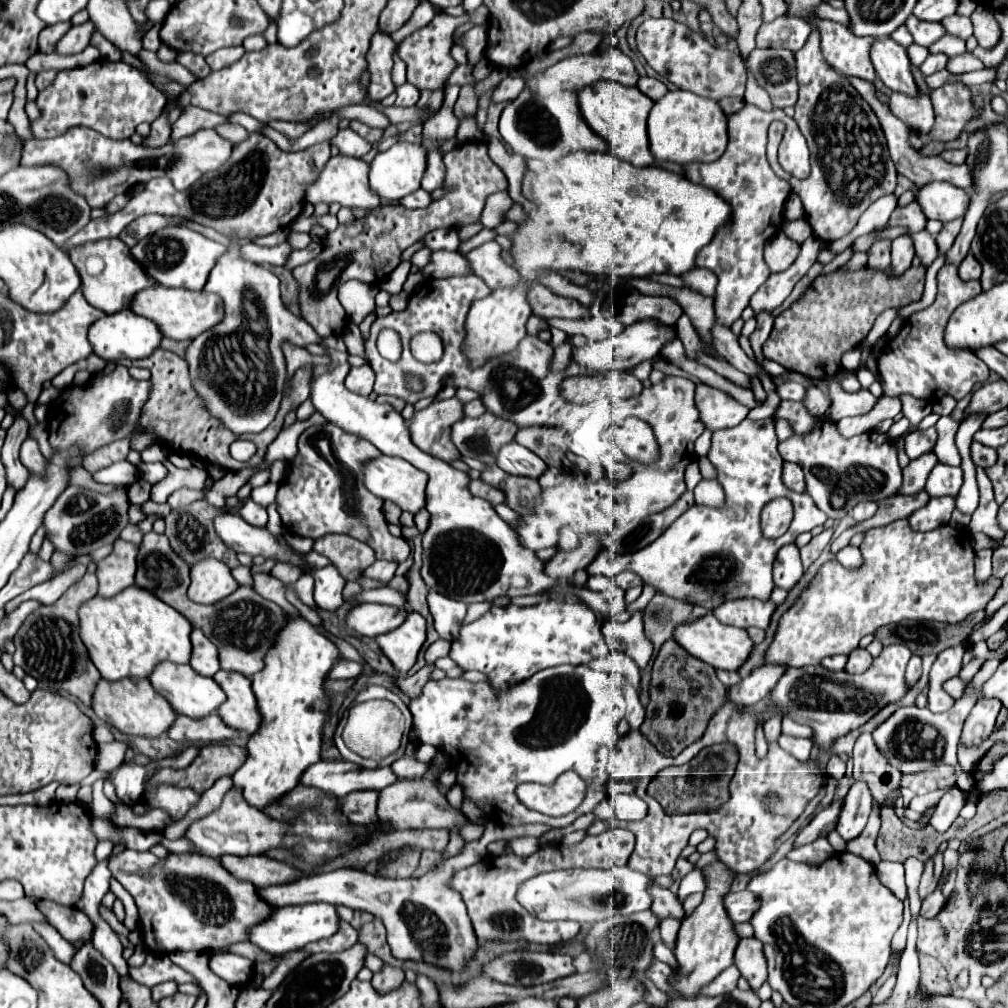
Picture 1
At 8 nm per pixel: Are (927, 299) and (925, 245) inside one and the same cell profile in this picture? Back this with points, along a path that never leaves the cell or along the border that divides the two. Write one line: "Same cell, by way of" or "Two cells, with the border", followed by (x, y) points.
Two cells, with the border (926, 270), (928, 270), (928, 268), (932, 265), (932, 263), (935, 261), (939, 253)

